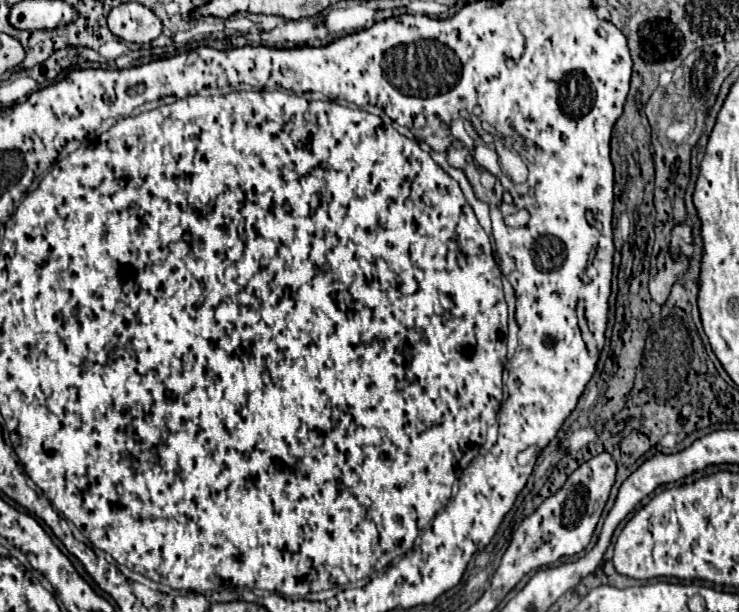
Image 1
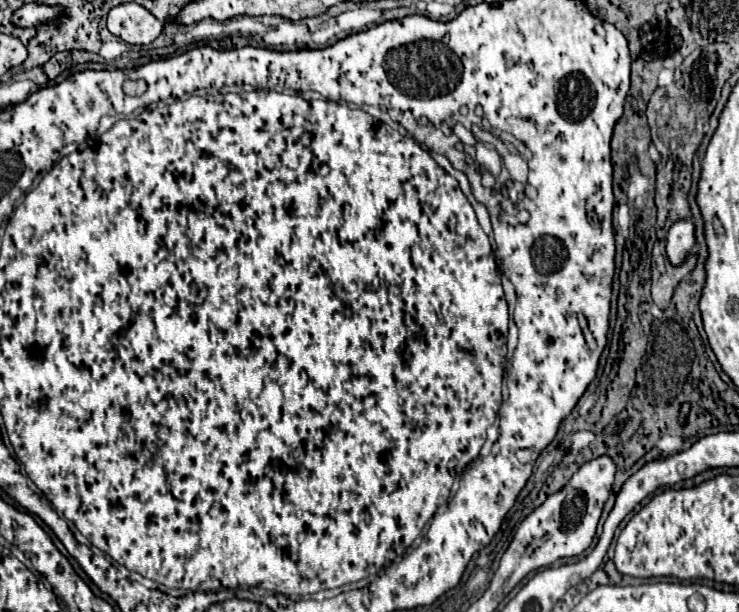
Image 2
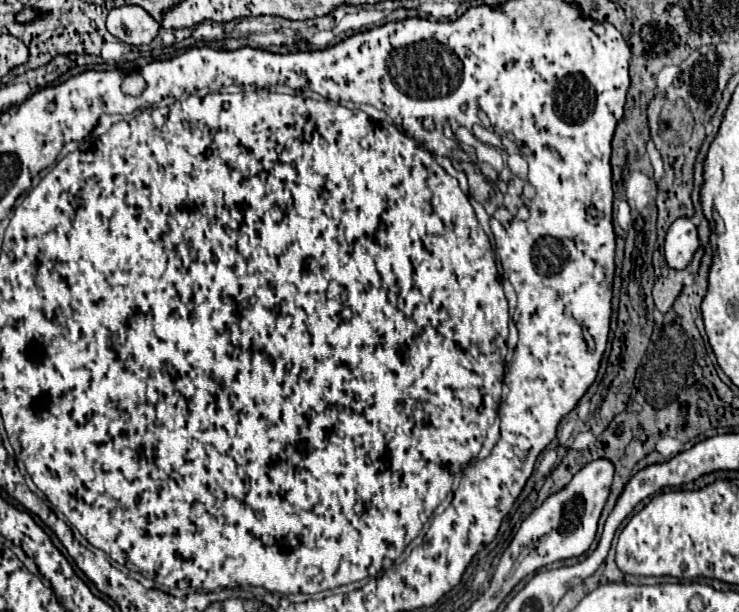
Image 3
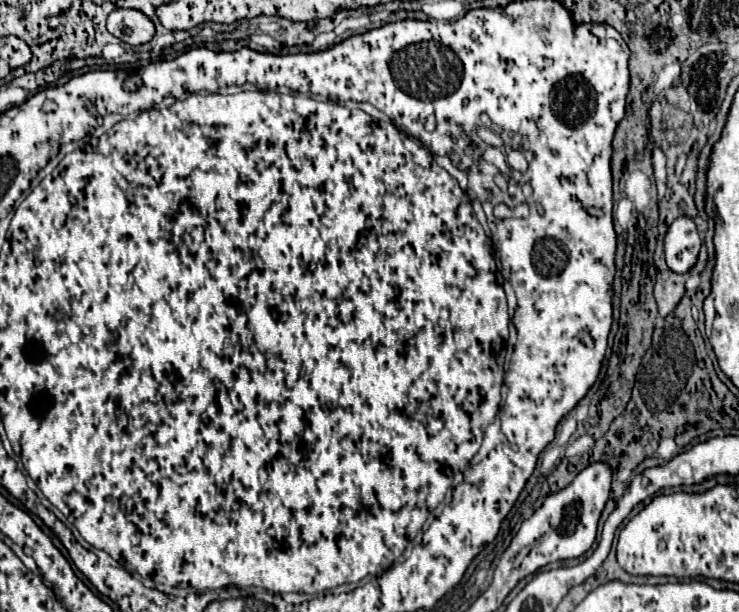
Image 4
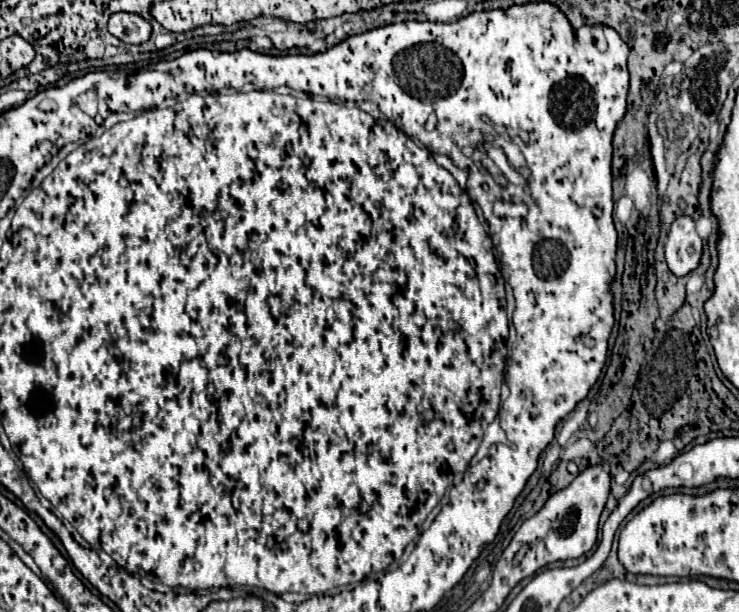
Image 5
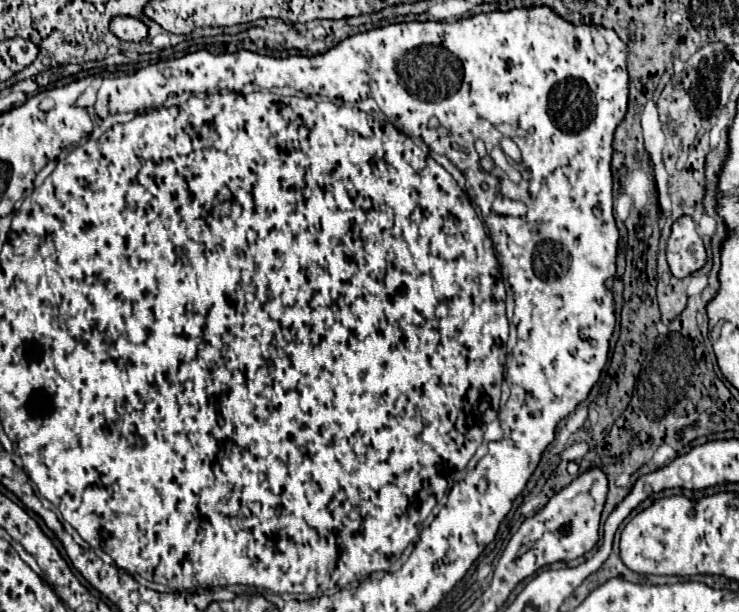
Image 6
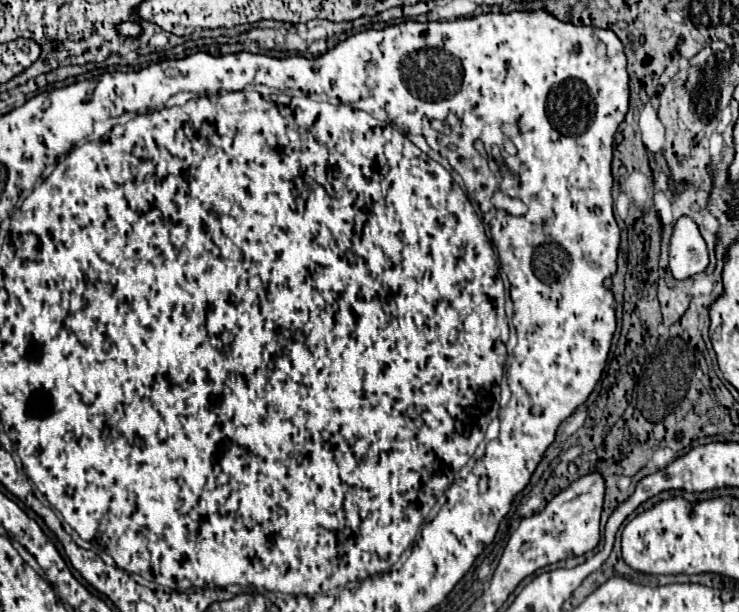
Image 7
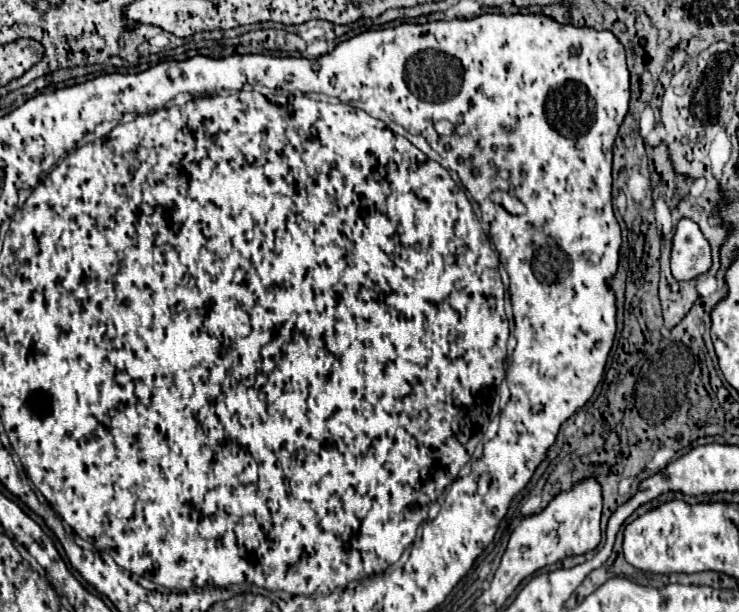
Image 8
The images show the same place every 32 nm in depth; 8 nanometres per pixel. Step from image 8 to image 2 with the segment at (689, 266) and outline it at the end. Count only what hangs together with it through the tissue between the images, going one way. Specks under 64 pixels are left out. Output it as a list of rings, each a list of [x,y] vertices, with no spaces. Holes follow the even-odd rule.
[[[678,220],[668,234],[668,244],[666,244],[666,252],[672,264],[680,264],[686,256],[688,250],[696,246],[696,238],[694,238],[694,224],[688,220]]]

